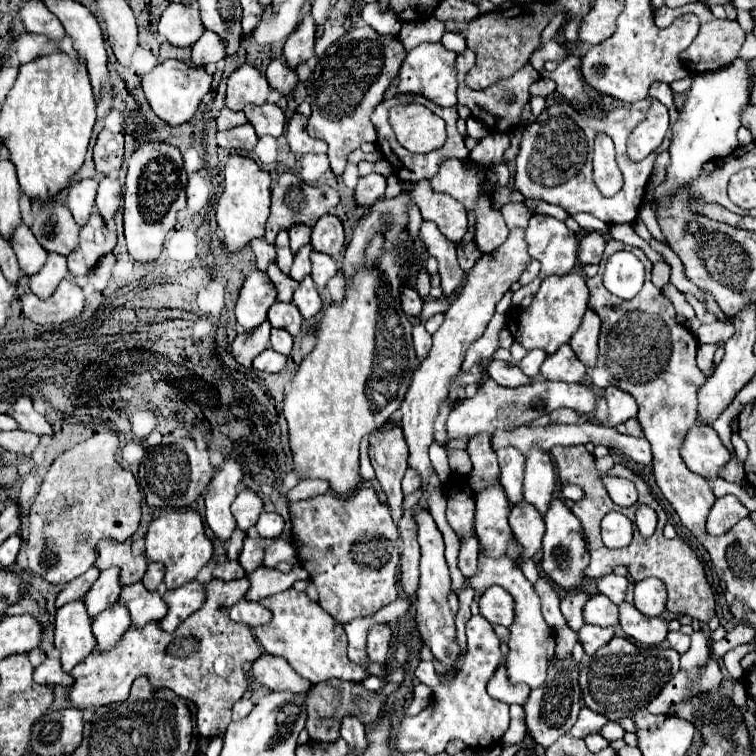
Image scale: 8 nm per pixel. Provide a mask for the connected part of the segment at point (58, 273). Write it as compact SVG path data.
M49 253L41 273L35 273L33 277L29 277L29 287L37 297L41 297L41 299L49 297L55 291L55 287L59 285L59 281L67 277L67 273L69 273L69 269L67 269L65 257L61 257L59 253L57 255Z

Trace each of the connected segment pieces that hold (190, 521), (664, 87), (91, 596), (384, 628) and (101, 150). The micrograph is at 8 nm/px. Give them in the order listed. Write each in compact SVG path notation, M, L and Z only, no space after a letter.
M187 507L165 513L149 525L145 537L145 555L149 561L161 561L165 565L165 587L177 589L183 583L193 581L201 567L209 563L209 559L213 557L213 543L205 535L201 515L195 509Z
M653 83L651 85L651 97L659 99L669 109L670 126L675 125L679 113L677 113L675 103L673 103L673 91L669 89L669 85L667 83Z
M111 567L111 569L101 571L99 579L93 583L89 593L85 595L87 613L91 617L95 617L97 613L101 613L109 605L113 605L117 601L117 597L121 595L121 589L123 589L123 585L119 581L119 569Z
M389 625L372 626L367 635L367 659L369 659L369 663L385 665L389 643L391 643Z
M103 129L97 135L93 161L97 173L101 175L111 175L119 171L123 163L123 133L109 133L107 129Z

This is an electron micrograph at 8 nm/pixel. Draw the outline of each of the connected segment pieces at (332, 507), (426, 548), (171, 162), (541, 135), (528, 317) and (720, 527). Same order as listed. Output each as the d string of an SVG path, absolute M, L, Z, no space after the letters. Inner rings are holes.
M357 489L345 497L325 493L295 501L289 513L299 563L319 591L319 605L337 623L345 625L359 617L371 617L399 597L399 529L375 489Z
M417 507L415 509L415 523L419 527L419 545L421 545L421 581L417 589L417 599L415 599L415 611L417 611L417 625L419 625L419 635L427 647L431 647L433 655L443 661L451 663L457 653L457 641L455 641L455 621L453 613L449 611L447 605L447 593L451 591L451 579L449 579L449 567L445 561L445 543L443 535L437 529L435 519L427 509Z
M163 141L141 143L131 155L127 155L127 177L123 195L125 237L127 249L137 261L153 261L159 257L165 235L175 227L177 213L187 205L187 173L183 167L183 155L175 145Z
M649 99L615 107L597 115L589 111L573 109L569 103L555 103L547 107L537 117L537 121L533 121L523 133L519 155L515 159L515 165L517 165L515 189L521 191L529 199L543 199L547 203L559 205L569 215L585 211L605 221L607 225L633 223L637 219L639 205L645 195L645 185L649 181L653 161L657 155L668 150L672 139L672 131L669 129L662 144L649 157L645 157L639 163L633 163L627 159L625 141L629 133L635 129L635 125L645 117L647 109L649 109ZM597 133L607 133L613 139L615 151L617 151L617 165L625 179L623 189L613 197L603 197L593 185L591 153L593 153L593 139Z
M569 273L563 277L547 277L535 295L535 301L529 307L517 311L517 315L515 307L507 313L507 327L513 339L527 351L534 348L543 349L547 353L557 351L577 331L581 317L587 311L587 299L589 299L589 289L583 275Z
M725 495L715 501L709 519L707 519L707 531L711 535L721 535L729 531L739 519L749 517L747 507L733 495Z

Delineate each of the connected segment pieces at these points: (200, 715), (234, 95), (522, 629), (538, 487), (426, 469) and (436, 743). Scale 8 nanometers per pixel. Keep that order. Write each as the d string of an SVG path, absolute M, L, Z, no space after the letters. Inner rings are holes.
M247 577L233 579L233 581L221 581L221 579L209 581L205 585L205 591L207 591L205 605L199 611L195 611L189 619L185 619L173 633L165 633L157 621L151 621L149 625L145 625L141 629L133 629L133 625L131 625L125 631L125 635L121 637L121 641L117 641L117 645L113 649L109 649L109 653L101 653L99 649L95 649L79 665L73 667L71 677L75 679L75 683L69 693L71 703L75 707L85 707L85 705L101 707L101 705L125 701L129 697L131 683L137 677L145 675L145 677L149 677L153 687L157 687L157 689L167 687L167 689L175 691L179 697L191 699L197 705L197 729L199 729L201 737L205 737L205 739L207 737L223 737L227 725L231 723L231 707L235 701L239 701L243 697L243 693L247 691L247 685L249 685L247 675L243 671L243 663L253 661L261 655L261 649L253 637L253 629L229 619L231 605L235 601L243 599L247 589L249 589Z
M245 63L229 75L225 105L235 111L243 109L247 103L263 105L267 101L269 91L271 91L271 87L269 87L265 75L257 67Z
M479 553L479 569L477 569L475 577L469 579L469 583L479 593L483 593L485 587L491 587L491 585L501 585L511 593L511 597L515 599L515 621L509 627L509 631L511 631L509 643L507 643L509 655L507 655L507 663L505 663L507 677L511 683L527 683L531 689L543 685L547 665L555 656L555 633L541 615L539 597L533 591L533 585L525 579L521 569L515 567L509 557L503 555L503 557L495 559L495 557L489 557L487 553Z
M533 447L529 451L529 457L525 459L523 495L543 515L549 507L553 489L555 489L555 471L553 471L551 457L547 451Z
M511 229L507 241L497 251L483 255L475 263L475 267L465 275L465 283L457 295L457 299L451 303L449 311L445 313L443 325L439 327L437 333L433 333L433 347L427 355L427 359L417 367L417 371L413 375L413 383L401 403L399 413L401 413L403 435L409 445L409 465L413 469L417 469L419 475L423 477L423 491L425 491L425 497L421 499L423 507L427 507L425 499L429 495L427 483L429 483L429 475L431 475L431 461L429 461L427 449L435 441L433 439L433 421L435 421L435 415L439 409L439 401L447 397L449 379L461 371L461 363L465 359L465 351L467 351L469 343L475 341L477 337L481 337L481 333L485 331L485 325L495 315L495 307L497 307L499 299L505 295L505 291L511 287L511 283L515 283L519 279L519 275L523 273L529 259L531 257L527 253L523 229Z
M473 615L467 621L467 655L463 661L463 667L455 671L451 681L443 681L441 675L433 669L431 661L421 661L415 669L415 677L431 687L433 691L433 705L423 709L415 717L403 719L393 729L393 749L397 753L409 753L409 751L427 751L429 755L445 751L447 743L453 739L461 739L471 749L487 749L501 741L505 731L509 729L509 705L503 701L497 701L489 697L487 683L497 671L499 665L503 665L503 653L499 649L499 639L491 627L491 623L481 617Z

